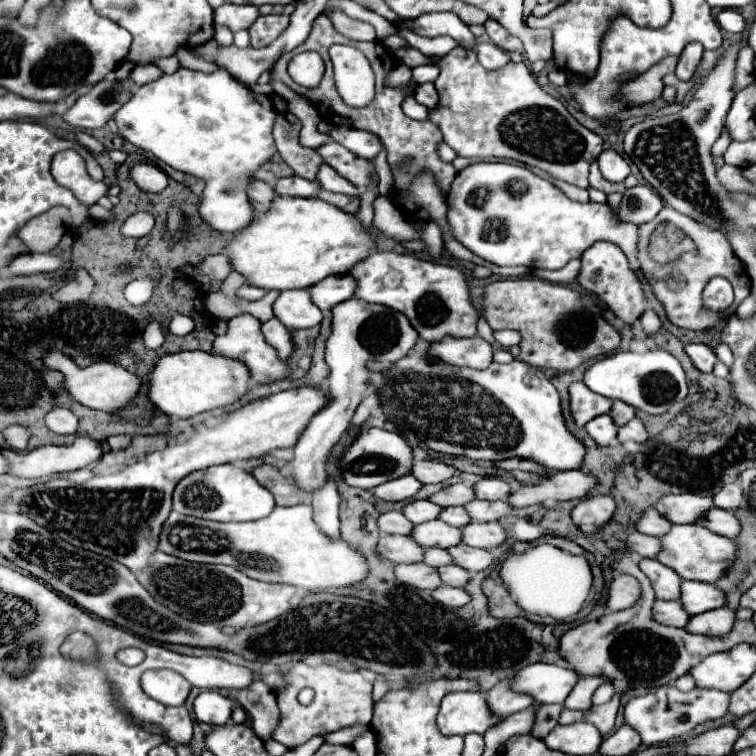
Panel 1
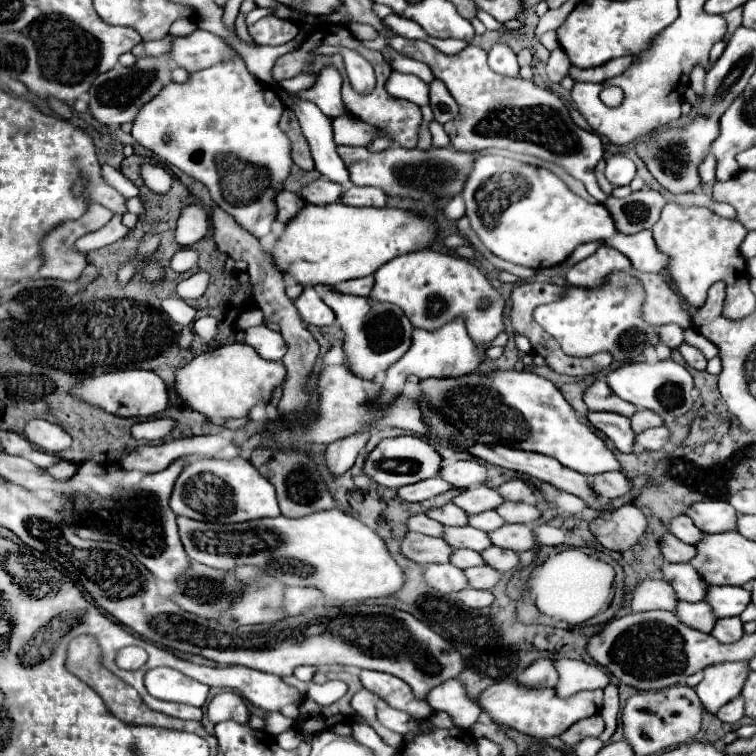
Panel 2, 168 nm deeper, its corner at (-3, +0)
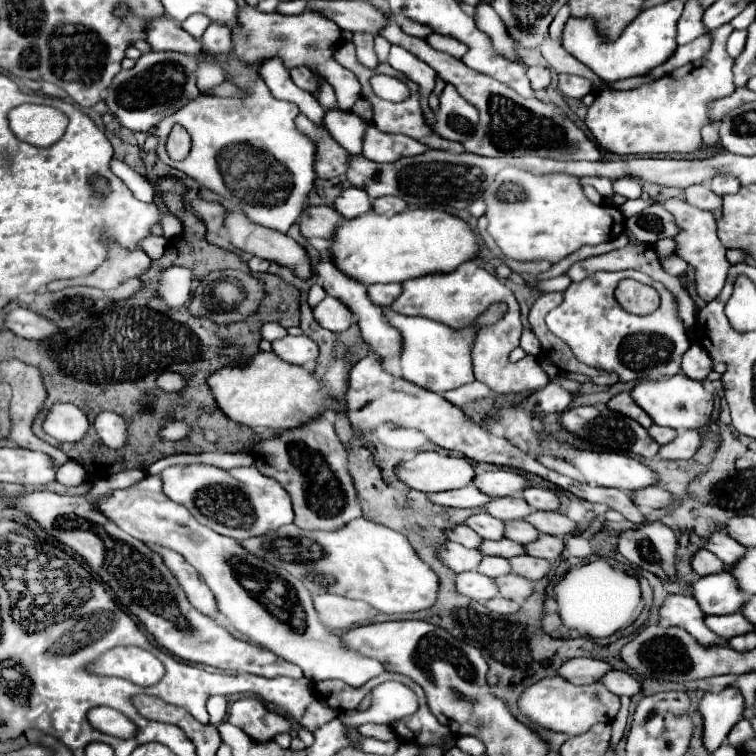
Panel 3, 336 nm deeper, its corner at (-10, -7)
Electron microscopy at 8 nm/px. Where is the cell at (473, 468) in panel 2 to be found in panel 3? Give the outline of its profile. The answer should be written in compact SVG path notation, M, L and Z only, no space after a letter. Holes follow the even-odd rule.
M504 469L490 471L490 473L478 473L472 483L490 497L508 497L514 493L522 493L528 487L526 477L514 471L504 471Z

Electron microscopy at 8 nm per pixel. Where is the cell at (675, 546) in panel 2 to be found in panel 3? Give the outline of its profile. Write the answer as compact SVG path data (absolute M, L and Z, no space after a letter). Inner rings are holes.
M700 549L700 551L694 555L692 567L694 567L694 571L696 571L700 577L702 577L702 575L714 575L714 573L726 569L726 565L724 565L714 553L710 553L710 551L706 551L706 549Z

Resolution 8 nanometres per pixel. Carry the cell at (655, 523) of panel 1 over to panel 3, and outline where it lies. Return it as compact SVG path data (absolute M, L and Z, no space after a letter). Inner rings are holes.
M722 531L712 533L710 541L706 543L706 549L720 557L726 567L734 567L734 563L738 563L738 559L742 559L742 555L746 553L746 547L742 547L738 541L734 541L728 533Z

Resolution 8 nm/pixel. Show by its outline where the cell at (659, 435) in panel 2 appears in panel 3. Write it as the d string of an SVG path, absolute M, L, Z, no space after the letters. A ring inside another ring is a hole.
M680 431L672 443L660 447L658 457L662 457L662 459L692 459L694 453L700 449L700 445L702 445L700 431Z

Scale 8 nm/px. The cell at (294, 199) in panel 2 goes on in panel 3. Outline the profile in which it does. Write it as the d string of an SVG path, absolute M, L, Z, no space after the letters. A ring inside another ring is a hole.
M324 205L306 207L306 215L300 217L300 229L306 239L324 237L332 241L340 223L342 223L342 215L334 207L324 207Z

